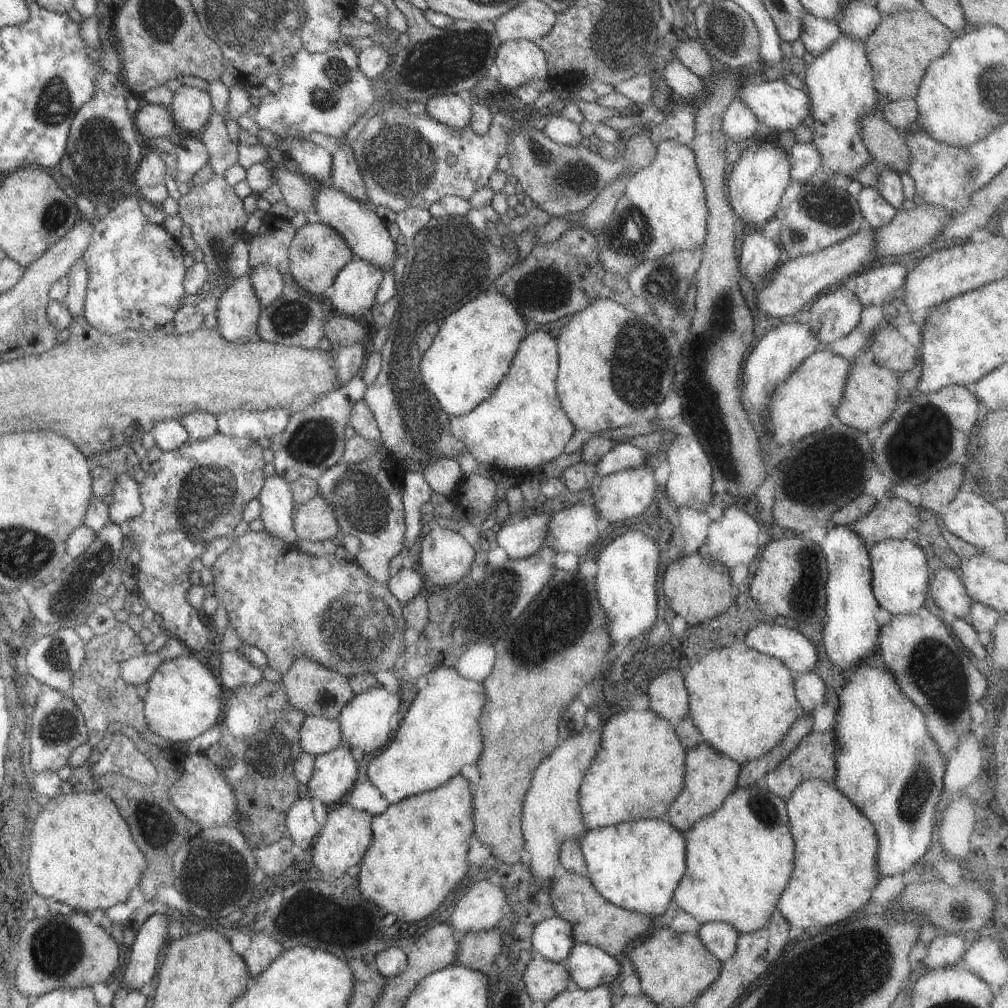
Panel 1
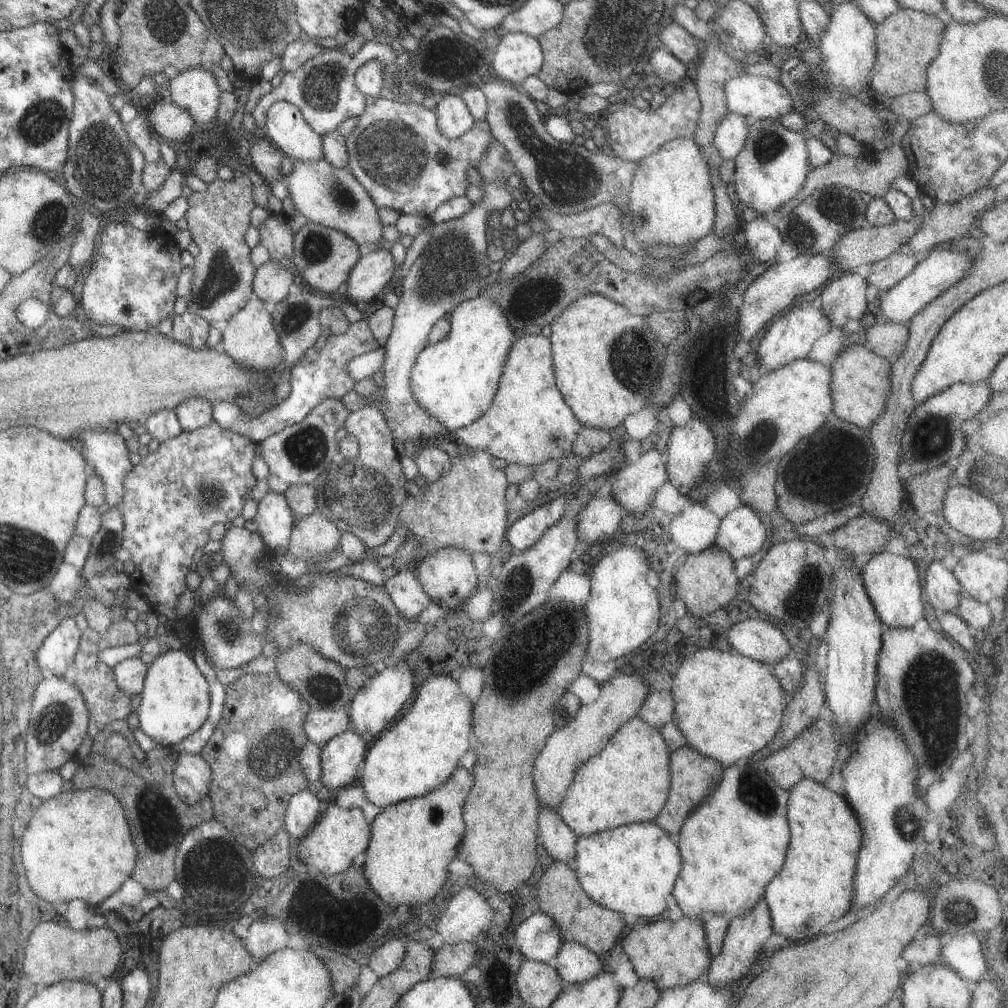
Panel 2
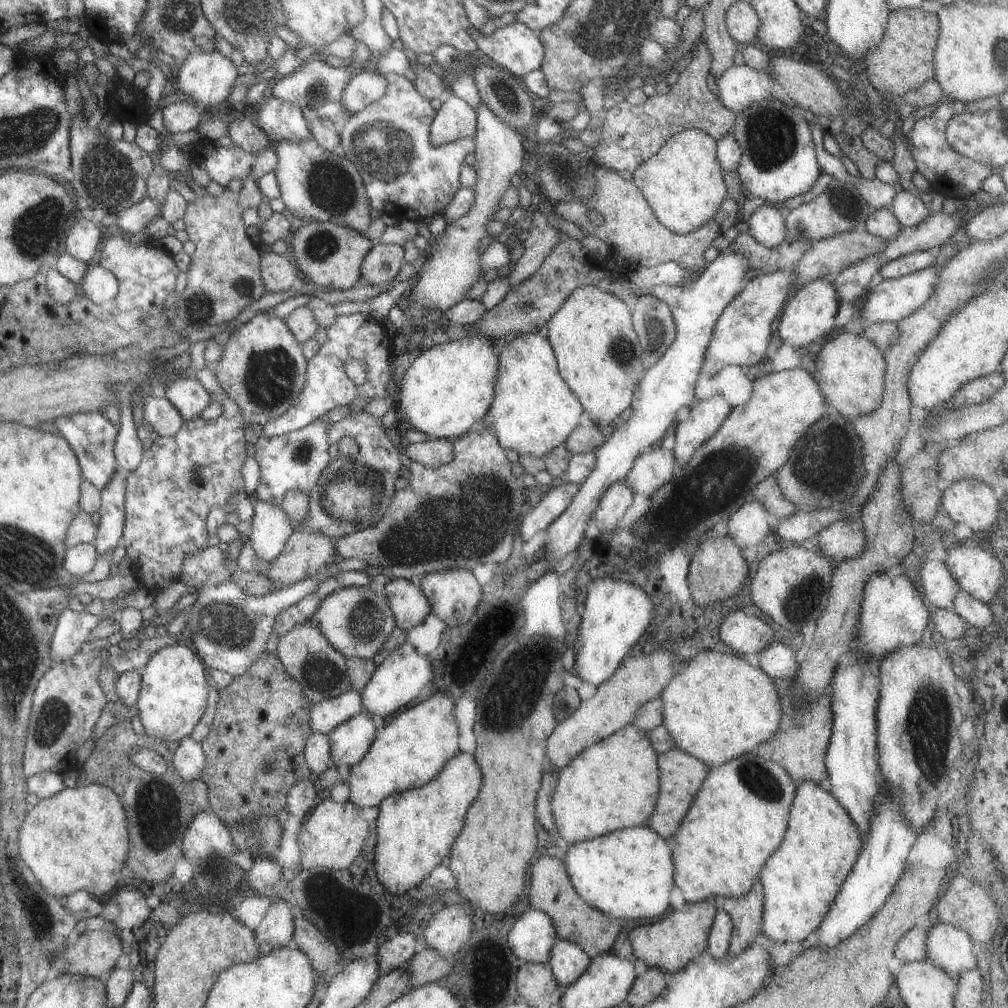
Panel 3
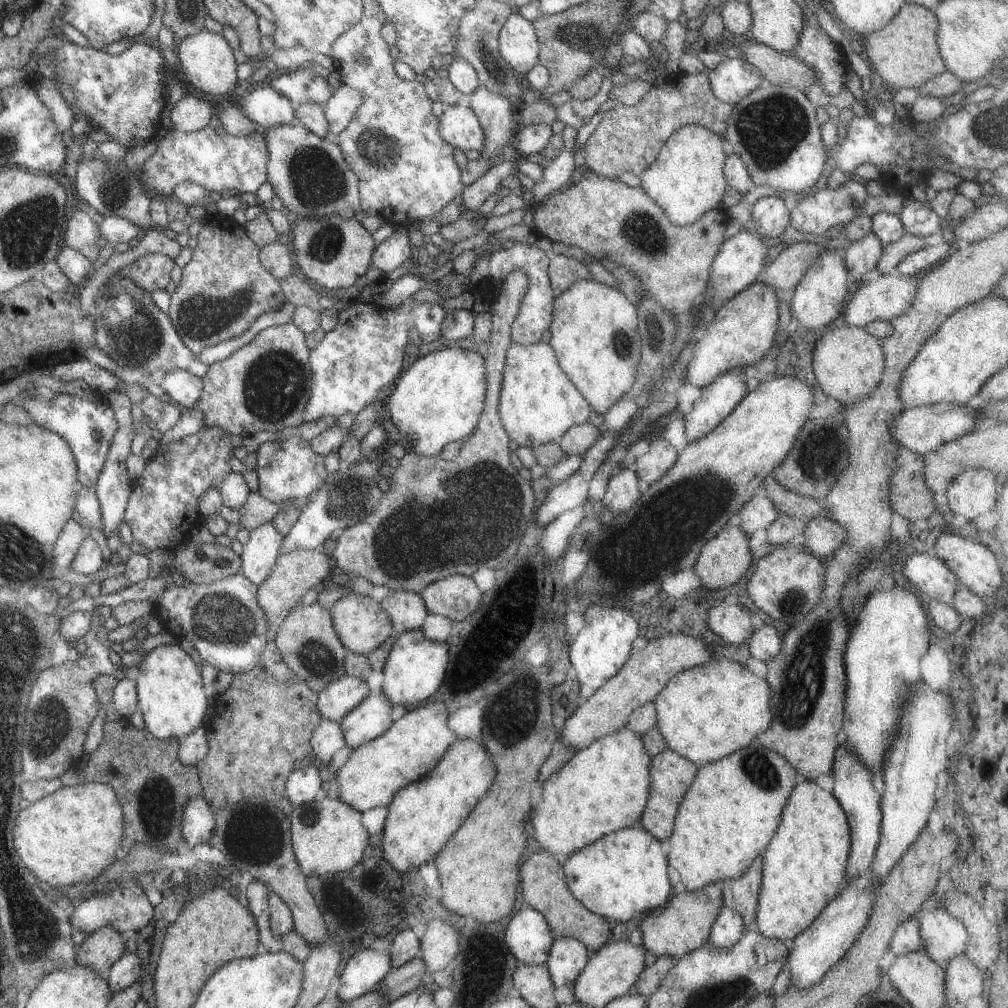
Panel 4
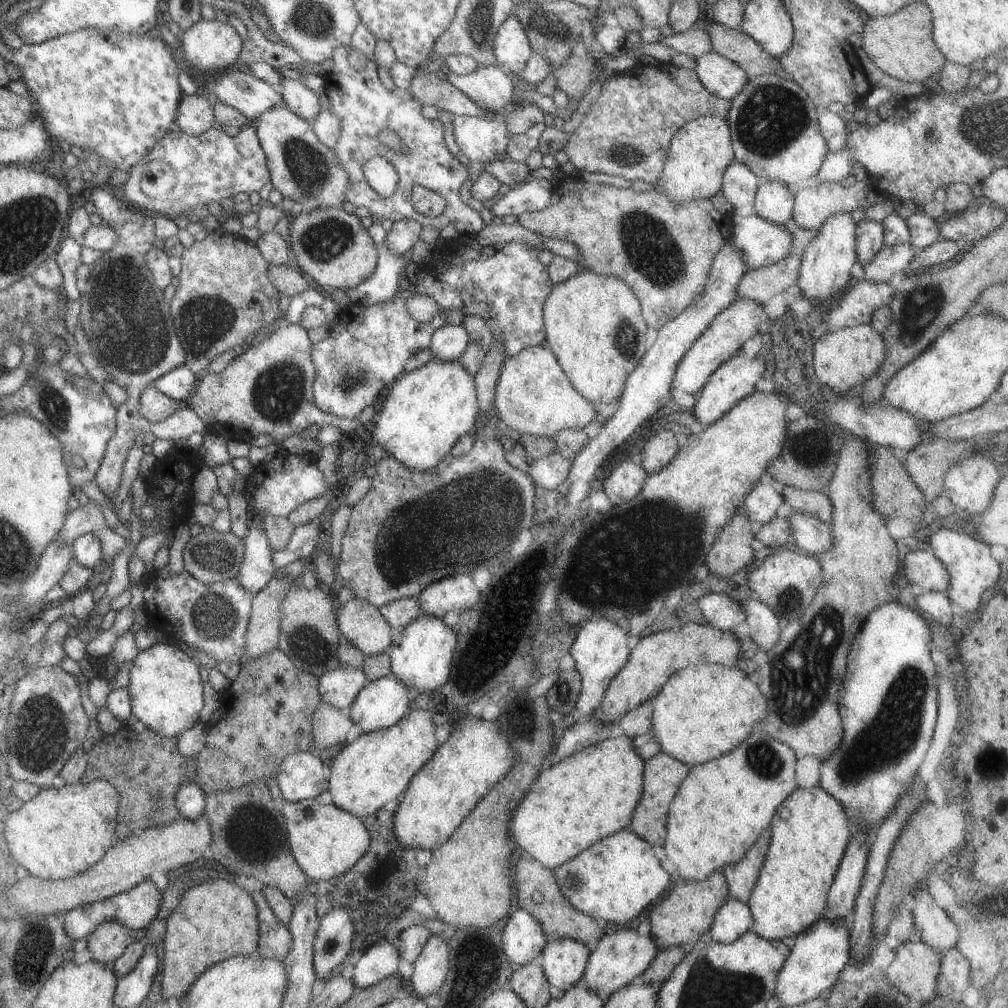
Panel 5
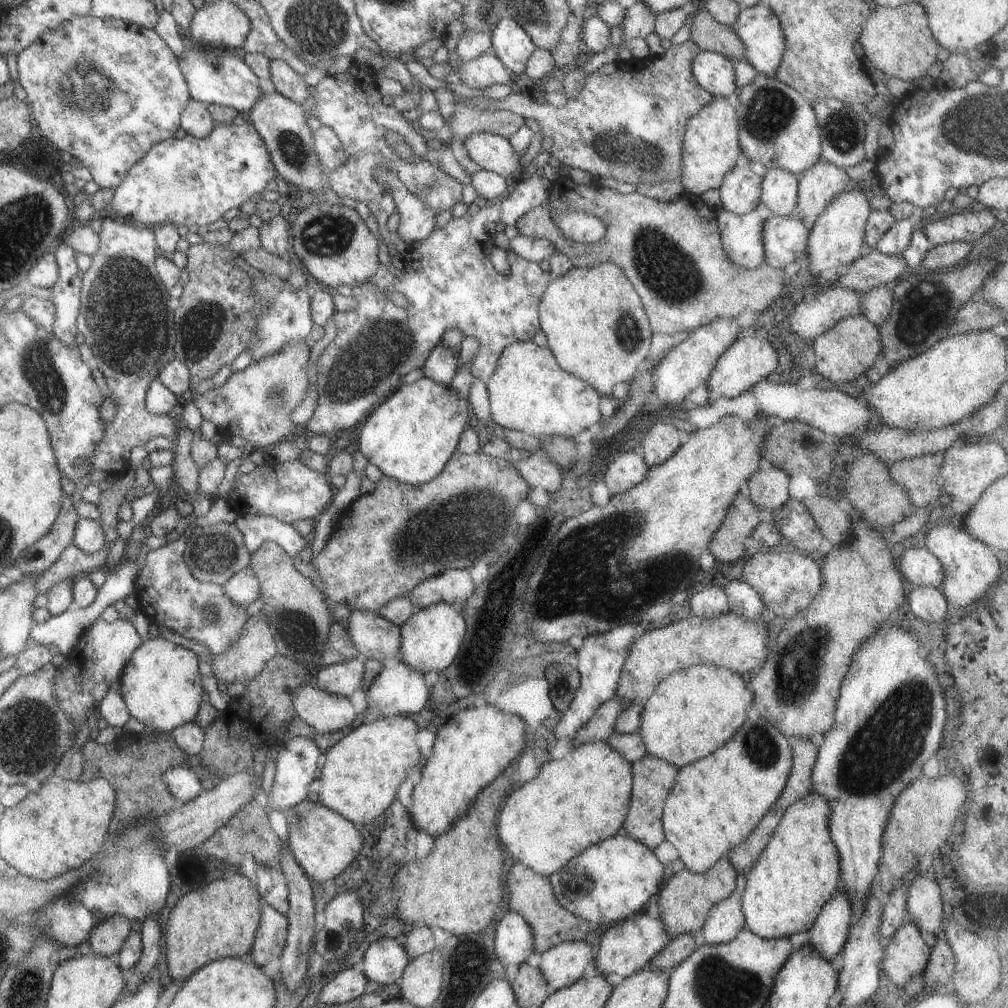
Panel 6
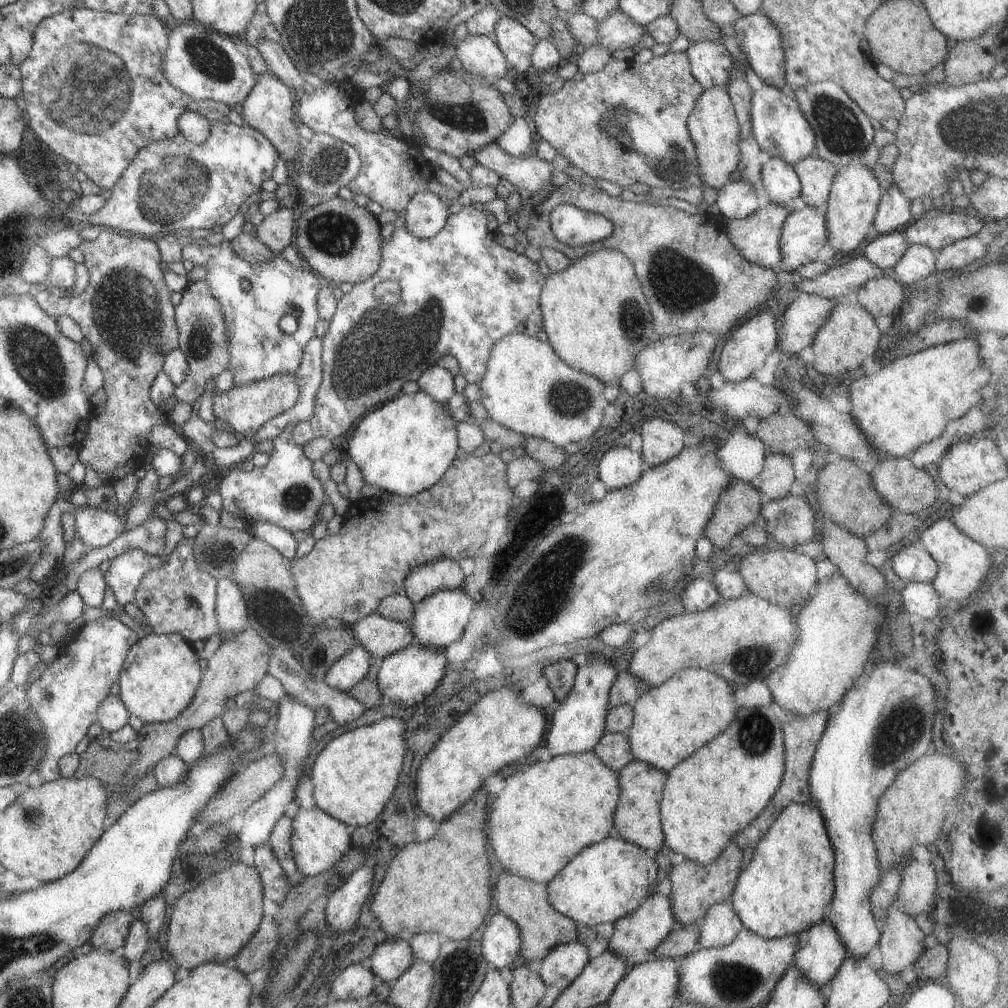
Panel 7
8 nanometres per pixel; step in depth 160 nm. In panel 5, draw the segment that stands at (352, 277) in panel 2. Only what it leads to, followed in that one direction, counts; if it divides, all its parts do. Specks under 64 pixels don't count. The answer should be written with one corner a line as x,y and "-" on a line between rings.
413,219
394,221
381,245
384,245
392,255
408,256
411,247
419,238
420,230
421,225

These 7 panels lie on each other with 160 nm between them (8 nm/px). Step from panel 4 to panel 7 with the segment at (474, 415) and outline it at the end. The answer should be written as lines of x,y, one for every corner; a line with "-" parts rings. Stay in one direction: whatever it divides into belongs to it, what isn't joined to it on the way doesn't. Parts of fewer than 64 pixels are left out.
436,363
421,372
418,378
419,391
415,394
399,393
396,397
379,407
367,412
348,434
347,458
361,472
363,481
373,485
382,492
392,493
407,498
415,493
430,488
454,460
458,453
456,444
457,422
446,408
447,400
454,394
454,376

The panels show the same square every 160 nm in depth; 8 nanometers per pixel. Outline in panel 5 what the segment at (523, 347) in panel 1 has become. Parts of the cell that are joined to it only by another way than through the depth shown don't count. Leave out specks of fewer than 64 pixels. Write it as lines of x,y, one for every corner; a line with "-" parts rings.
541,345
525,347
503,361
494,388
493,404
497,420
517,435
548,439
563,429
582,429
596,413
590,401
579,396
571,386
551,349

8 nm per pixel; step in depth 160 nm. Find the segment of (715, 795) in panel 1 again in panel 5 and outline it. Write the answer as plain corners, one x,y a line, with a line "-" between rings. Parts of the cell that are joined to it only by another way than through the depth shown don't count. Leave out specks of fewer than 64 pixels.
651,728
643,734
634,736
631,742
635,752
644,760
644,769
642,770
641,796
627,829
647,841
647,844
661,846
664,842
664,824
669,803
673,800
681,781
689,774
690,767
660,750

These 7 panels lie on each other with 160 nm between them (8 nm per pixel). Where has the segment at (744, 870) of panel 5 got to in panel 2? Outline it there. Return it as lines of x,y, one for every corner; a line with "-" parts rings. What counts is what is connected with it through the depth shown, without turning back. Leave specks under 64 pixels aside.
763,898
745,915
733,917
728,921
728,927
720,948
720,953
712,957
706,972
706,981
712,986
721,989
730,983
739,984
739,980
749,972
755,960
762,952
761,947
772,932
772,924
767,905

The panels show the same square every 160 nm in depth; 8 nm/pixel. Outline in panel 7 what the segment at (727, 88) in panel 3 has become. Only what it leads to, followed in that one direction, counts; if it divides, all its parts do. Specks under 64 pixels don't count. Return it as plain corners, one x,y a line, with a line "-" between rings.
694,41
684,54
689,62
691,77
703,89
725,88
733,65
730,55
721,43

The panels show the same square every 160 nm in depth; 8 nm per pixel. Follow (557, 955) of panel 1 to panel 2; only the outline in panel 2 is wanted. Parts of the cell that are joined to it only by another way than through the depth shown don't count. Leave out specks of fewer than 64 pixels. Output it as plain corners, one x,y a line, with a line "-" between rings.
541,912
522,920
513,932
513,944
525,958
547,963
563,942
554,920

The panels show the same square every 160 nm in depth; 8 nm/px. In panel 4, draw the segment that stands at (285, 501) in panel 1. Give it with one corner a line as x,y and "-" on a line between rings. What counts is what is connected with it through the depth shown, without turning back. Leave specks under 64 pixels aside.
270,522
250,530
247,542
242,544
238,572
258,587
269,576
283,537
284,534
277,532

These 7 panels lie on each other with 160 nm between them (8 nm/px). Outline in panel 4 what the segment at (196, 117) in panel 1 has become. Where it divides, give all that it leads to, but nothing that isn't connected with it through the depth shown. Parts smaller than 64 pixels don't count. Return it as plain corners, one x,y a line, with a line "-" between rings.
203,28
194,35
177,42
174,49
176,58
179,59
179,70
183,72
187,82
203,94
208,94
215,100
215,96
223,96
235,88
238,82
235,77
237,65
231,53
232,49
225,43
221,35
213,34

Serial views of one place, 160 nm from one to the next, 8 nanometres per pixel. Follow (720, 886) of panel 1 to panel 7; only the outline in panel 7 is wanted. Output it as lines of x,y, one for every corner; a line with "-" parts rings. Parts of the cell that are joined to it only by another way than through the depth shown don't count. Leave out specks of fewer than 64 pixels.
738,707
738,711
735,713
735,718
731,721
731,724
727,728
720,732
715,738
712,738
709,742
706,742
699,750
696,750
693,754
690,754
686,759
683,759
674,768
671,768
666,773
665,785
661,792
661,798
659,798
659,820
660,828
663,834
663,846
667,847
673,853
679,853
684,856
685,859
695,861
696,863
706,865
712,860
715,860
724,847
731,842
732,836
742,831
758,814
767,806
771,797
775,794
779,783
781,782
784,773
784,744
781,730
781,721
777,720
773,714
770,713
769,708
749,708

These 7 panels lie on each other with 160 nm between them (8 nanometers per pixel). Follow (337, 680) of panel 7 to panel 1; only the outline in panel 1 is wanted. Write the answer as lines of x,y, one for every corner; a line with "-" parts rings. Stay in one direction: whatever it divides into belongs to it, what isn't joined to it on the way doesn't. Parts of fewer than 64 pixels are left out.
309,715
301,723
298,732
300,749
311,756
319,756
335,748
341,739
337,719

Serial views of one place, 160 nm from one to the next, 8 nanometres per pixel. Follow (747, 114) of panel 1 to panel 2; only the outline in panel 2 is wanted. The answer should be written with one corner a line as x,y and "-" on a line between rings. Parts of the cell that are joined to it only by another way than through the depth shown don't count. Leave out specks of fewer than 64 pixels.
725,113
716,124
712,143
720,160
733,158
743,148
748,131
748,120
735,113

